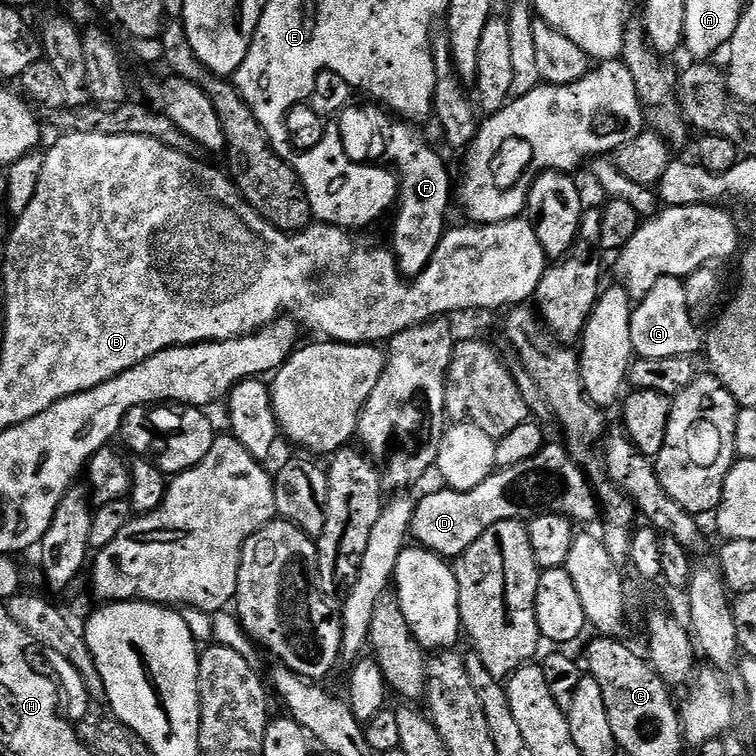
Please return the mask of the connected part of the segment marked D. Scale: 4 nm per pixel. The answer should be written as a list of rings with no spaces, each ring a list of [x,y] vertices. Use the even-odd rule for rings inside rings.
[[[545,443],[544,448],[534,458],[527,462],[518,462],[518,466],[501,468],[492,473],[482,486],[474,486],[469,492],[459,492],[453,488],[445,487],[444,492],[432,492],[429,496],[419,497],[416,500],[416,509],[412,519],[411,539],[421,548],[429,548],[431,552],[445,558],[459,558],[490,526],[507,520],[524,520],[537,513],[553,512],[559,516],[565,516],[567,520],[580,526],[588,526],[592,519],[600,516],[600,502],[597,489],[587,472],[573,460],[563,443]]]

